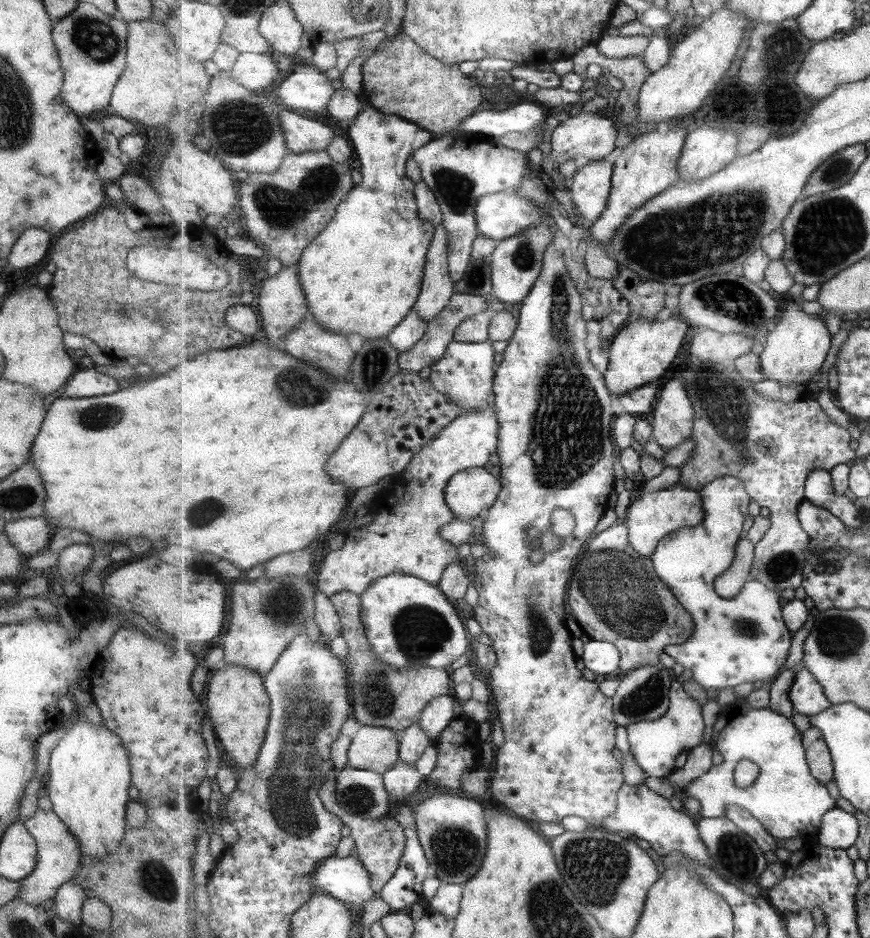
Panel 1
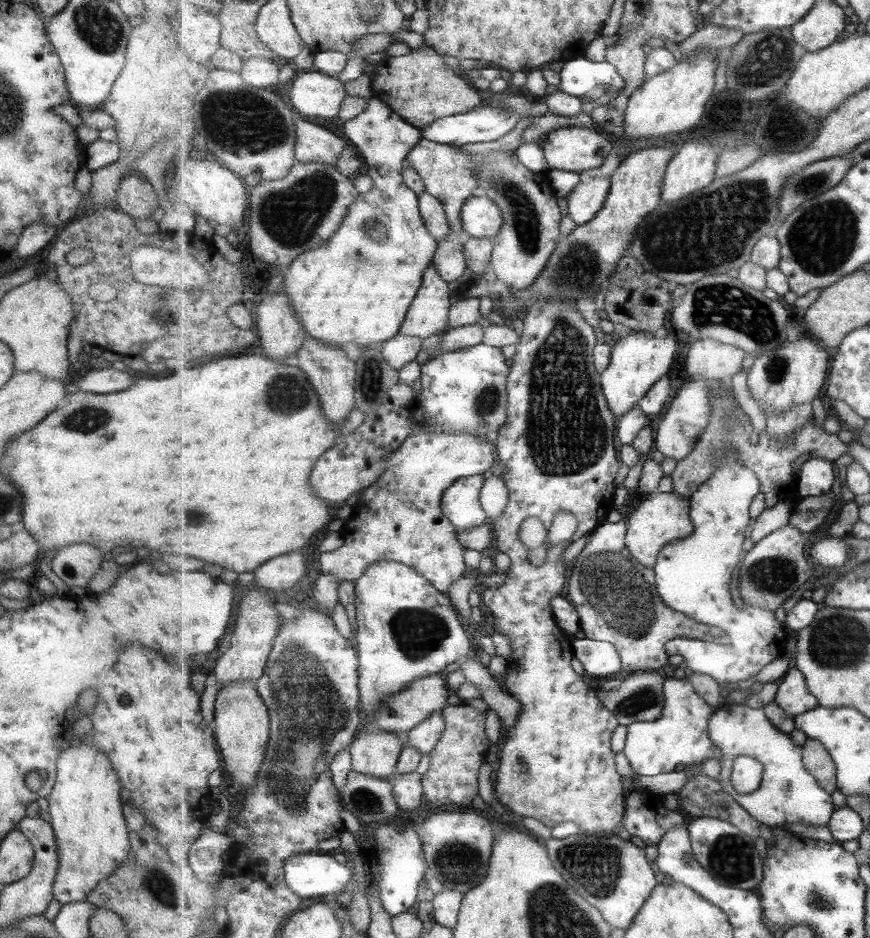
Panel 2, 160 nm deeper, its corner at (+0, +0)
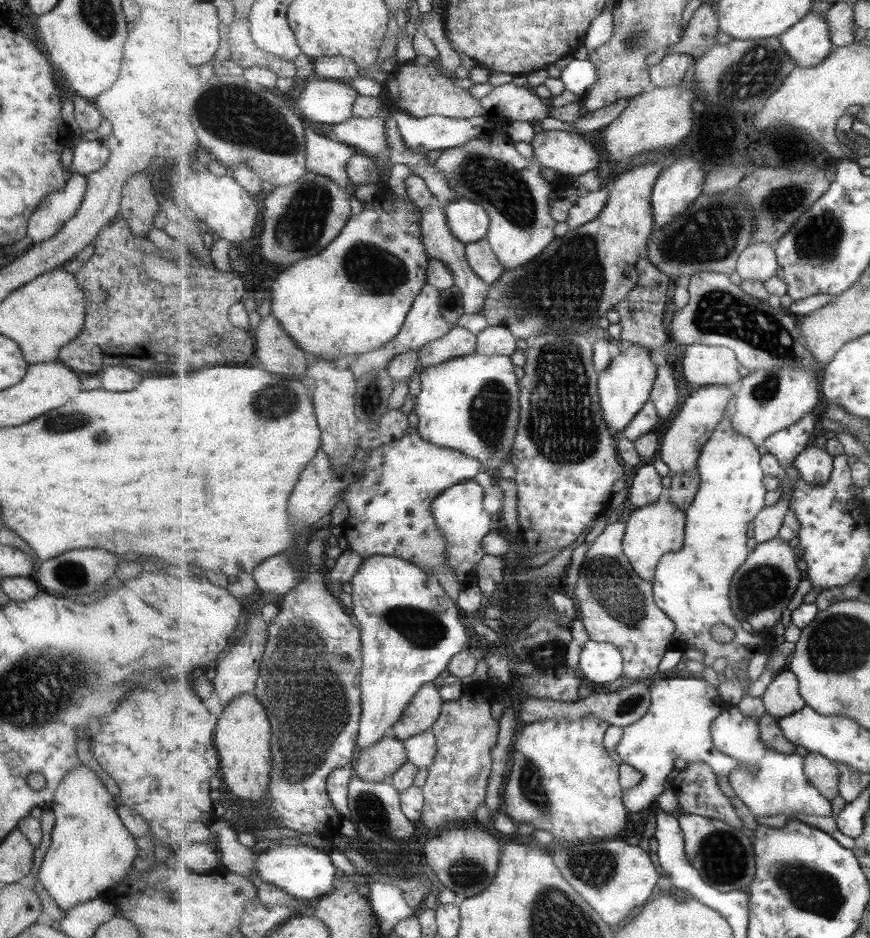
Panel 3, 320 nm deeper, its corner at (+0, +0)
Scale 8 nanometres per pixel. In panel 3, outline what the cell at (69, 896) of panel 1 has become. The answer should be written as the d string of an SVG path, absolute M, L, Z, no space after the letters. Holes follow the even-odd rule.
M78 764L69 770L57 785L54 797L48 806L55 816L50 834L51 841L35 878L61 910L69 910L80 902L87 902L102 895L107 888L115 886L125 878L132 869L133 861L138 859L138 849L145 844L135 839L123 826L116 806L116 798L98 781L96 772L83 764Z

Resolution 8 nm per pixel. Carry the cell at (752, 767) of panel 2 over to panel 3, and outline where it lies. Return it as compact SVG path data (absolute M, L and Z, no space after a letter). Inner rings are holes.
M693 677L654 679L650 687L653 706L639 722L624 727L624 735L617 745L616 752L623 763L634 766L642 775L642 781L633 788L624 790L624 805L629 812L645 812L655 800L665 792L669 774L675 770L675 758L682 758L685 762L703 761L713 767L717 776L731 776L731 773L740 765L737 759L721 752L714 742L712 726L714 722L729 710L729 704L720 697L720 691L705 679Z

